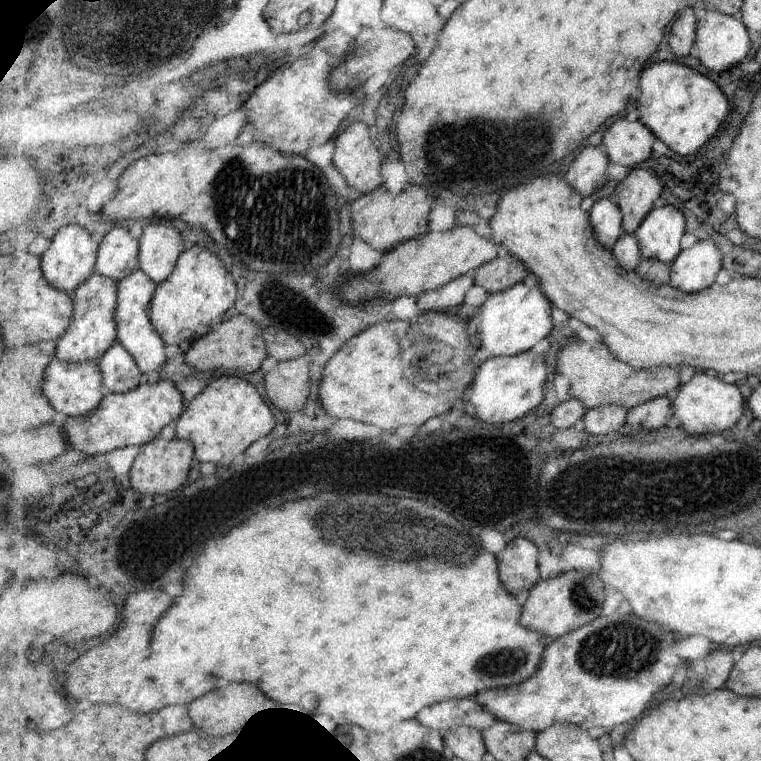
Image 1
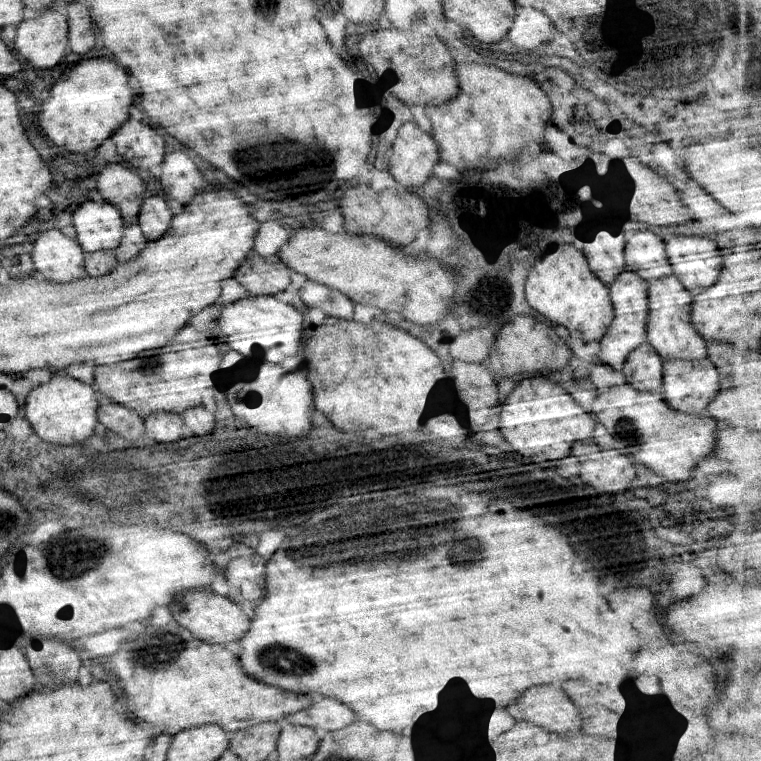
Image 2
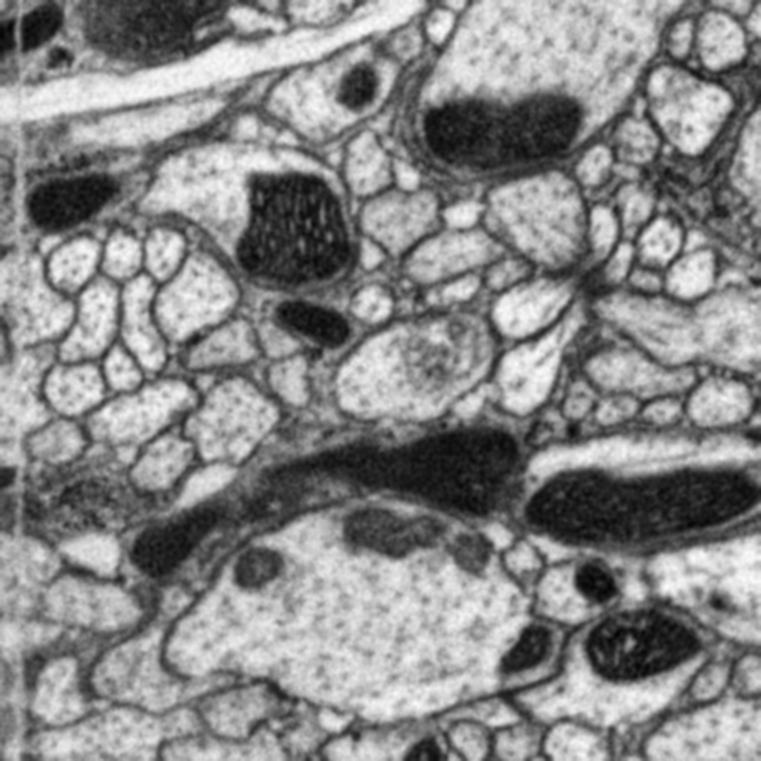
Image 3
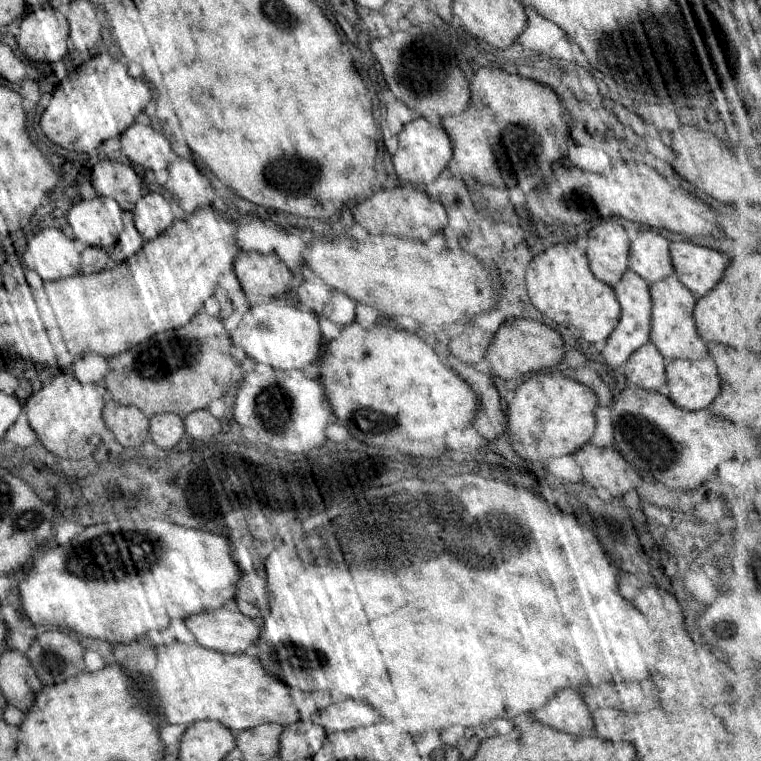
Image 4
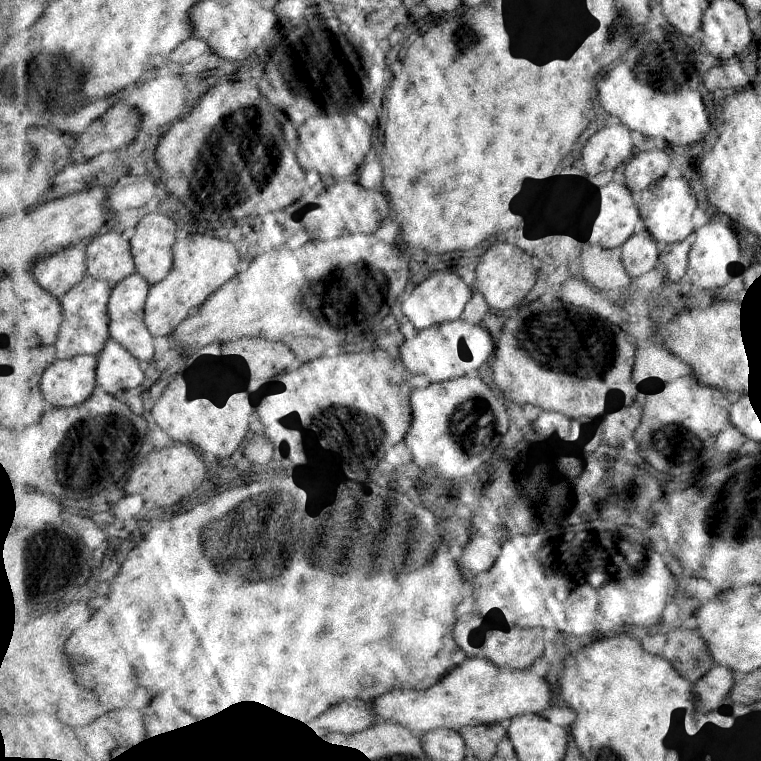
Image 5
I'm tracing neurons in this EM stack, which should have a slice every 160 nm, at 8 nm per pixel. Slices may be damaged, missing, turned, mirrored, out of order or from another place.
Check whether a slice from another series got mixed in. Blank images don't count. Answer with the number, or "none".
none

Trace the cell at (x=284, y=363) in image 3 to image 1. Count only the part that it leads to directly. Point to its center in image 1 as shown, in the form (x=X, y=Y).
(x=288, y=384)

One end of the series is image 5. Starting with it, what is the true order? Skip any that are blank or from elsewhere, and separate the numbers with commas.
5, 4, 2, 1, 3

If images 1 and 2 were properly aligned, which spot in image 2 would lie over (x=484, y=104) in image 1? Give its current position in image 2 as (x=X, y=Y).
(x=276, y=104)

